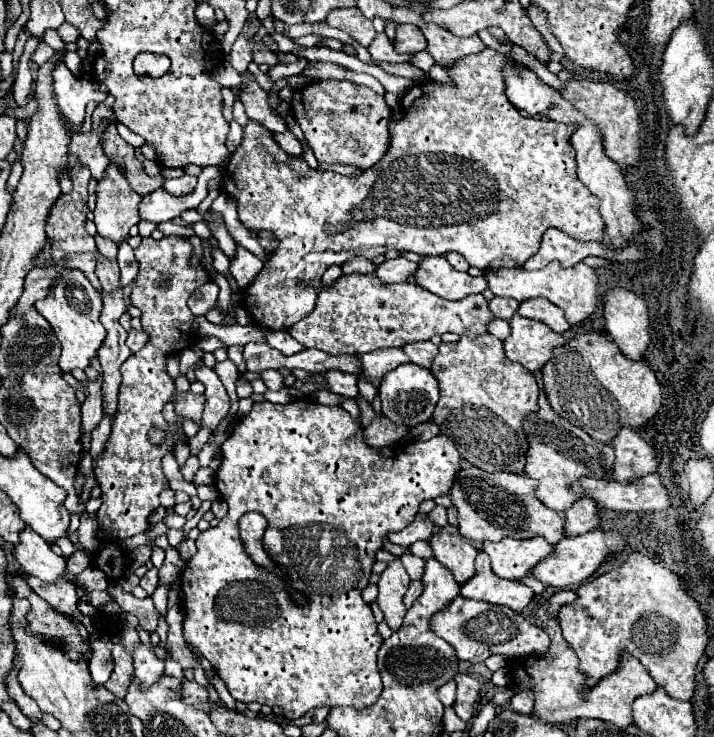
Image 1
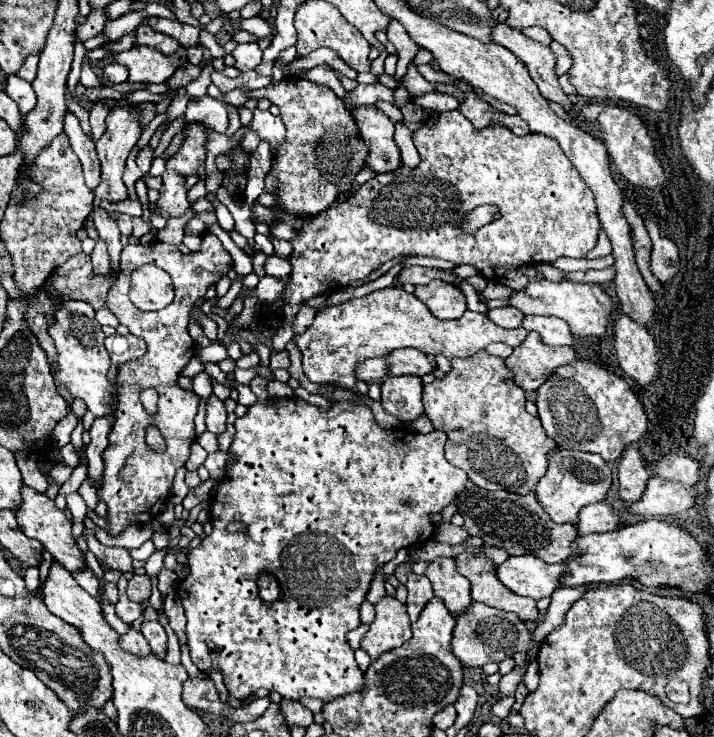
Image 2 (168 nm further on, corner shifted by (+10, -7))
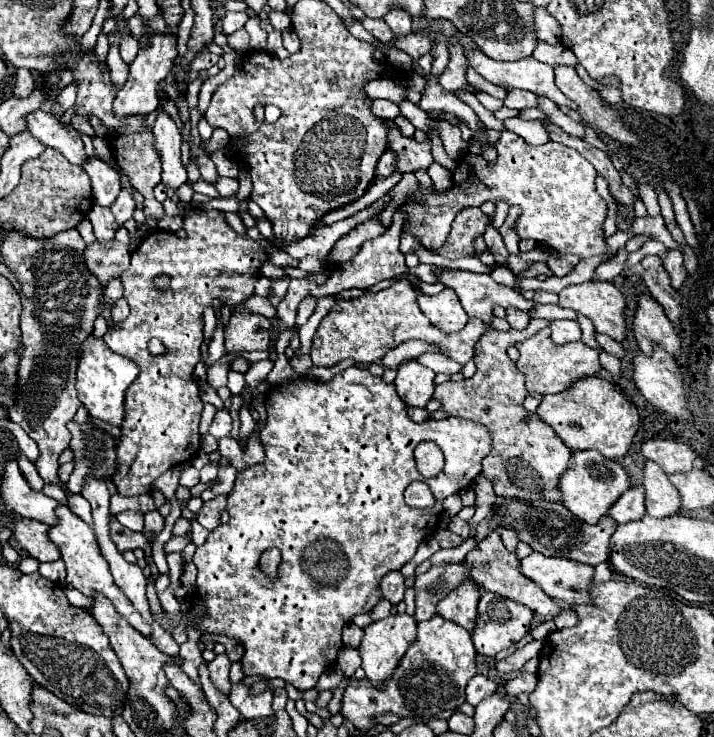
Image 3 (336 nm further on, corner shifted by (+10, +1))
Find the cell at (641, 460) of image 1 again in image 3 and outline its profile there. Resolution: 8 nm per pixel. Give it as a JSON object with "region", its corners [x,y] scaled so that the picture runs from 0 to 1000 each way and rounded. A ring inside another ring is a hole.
{"region":[[[902,624],[899,632],[899,659],[902,659],[902,684],[905,697],[916,703],[933,703],[952,697],[952,673],[947,662],[936,654],[936,646],[927,635],[910,624]]]}

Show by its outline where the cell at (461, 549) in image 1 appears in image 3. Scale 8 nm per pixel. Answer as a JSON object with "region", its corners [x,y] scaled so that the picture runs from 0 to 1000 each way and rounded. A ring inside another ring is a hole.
{"region":[[[650,784],[625,811],[619,811],[611,822],[613,833],[625,841],[633,841],[653,852],[655,858],[667,849],[667,822],[669,822],[672,801],[658,784]]]}

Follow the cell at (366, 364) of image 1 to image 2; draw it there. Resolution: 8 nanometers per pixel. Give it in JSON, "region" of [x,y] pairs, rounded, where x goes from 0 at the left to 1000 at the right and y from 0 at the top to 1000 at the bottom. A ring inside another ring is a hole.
{"region":[[[580,472],[555,475],[541,486],[546,491],[549,510],[563,510],[563,507],[594,510],[594,507],[605,507],[611,502],[611,494],[605,488],[599,488],[594,478],[583,478]]]}

